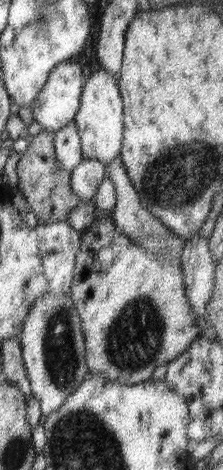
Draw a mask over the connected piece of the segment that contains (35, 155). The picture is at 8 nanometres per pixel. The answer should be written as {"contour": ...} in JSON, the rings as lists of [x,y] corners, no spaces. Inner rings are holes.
{"contour":[[[42,129],[33,136],[26,151],[21,155],[16,166],[18,189],[27,200],[28,208],[37,216],[39,224],[51,224],[66,221],[73,208],[81,202],[73,191],[71,170],[63,170],[55,150],[56,131]]]}

